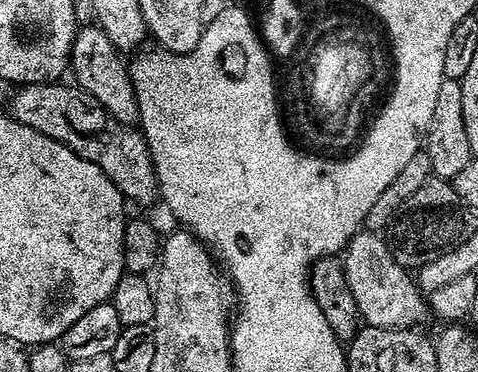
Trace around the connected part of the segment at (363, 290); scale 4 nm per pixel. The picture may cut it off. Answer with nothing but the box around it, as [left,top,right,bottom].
[342,232,416,330]

